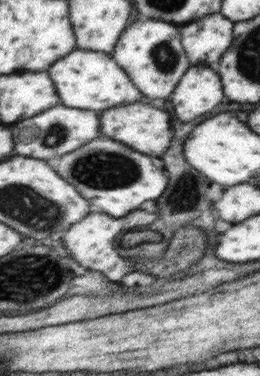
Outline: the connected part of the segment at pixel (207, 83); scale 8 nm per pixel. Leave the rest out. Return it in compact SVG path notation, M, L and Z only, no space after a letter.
M192 66L192 71L188 71L188 75L183 75L184 83L180 83L176 99L170 100L174 103L174 113L180 121L184 123L194 121L214 111L224 99L222 81L220 81L222 77L212 69L216 68Z

